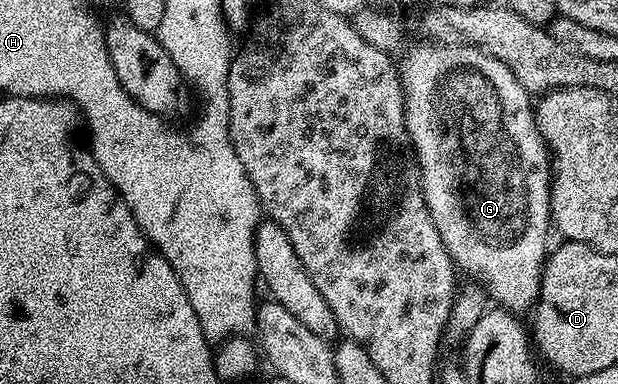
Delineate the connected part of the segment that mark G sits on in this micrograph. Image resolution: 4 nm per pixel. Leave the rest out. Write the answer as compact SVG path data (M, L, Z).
M471 43L460 44L418 44L403 60L400 60L402 78L402 104L406 107L406 133L410 139L413 159L416 161L418 182L422 185L422 197L428 206L428 214L440 234L440 242L444 242L446 252L459 269L462 268L471 276L471 281L480 285L482 292L495 305L501 306L515 314L529 313L537 304L542 291L542 266L546 263L548 247L546 235L552 232L550 219L550 178L551 165L548 163L548 149L542 141L538 124L534 121L535 105L531 93L516 80L516 75L497 58L475 47Z

